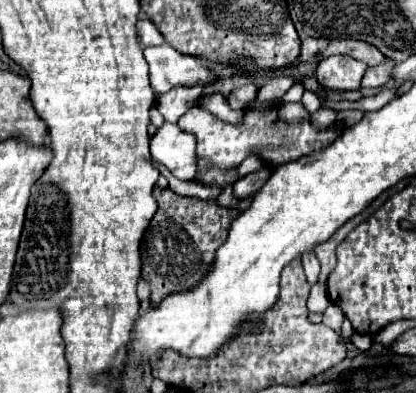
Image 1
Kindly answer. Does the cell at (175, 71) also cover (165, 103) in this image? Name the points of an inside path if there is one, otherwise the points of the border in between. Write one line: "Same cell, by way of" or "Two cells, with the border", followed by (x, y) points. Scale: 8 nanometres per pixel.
Two cells, with the border (156, 94), (167, 93), (167, 91), (170, 91), (171, 89), (180, 86), (191, 86), (193, 88)

